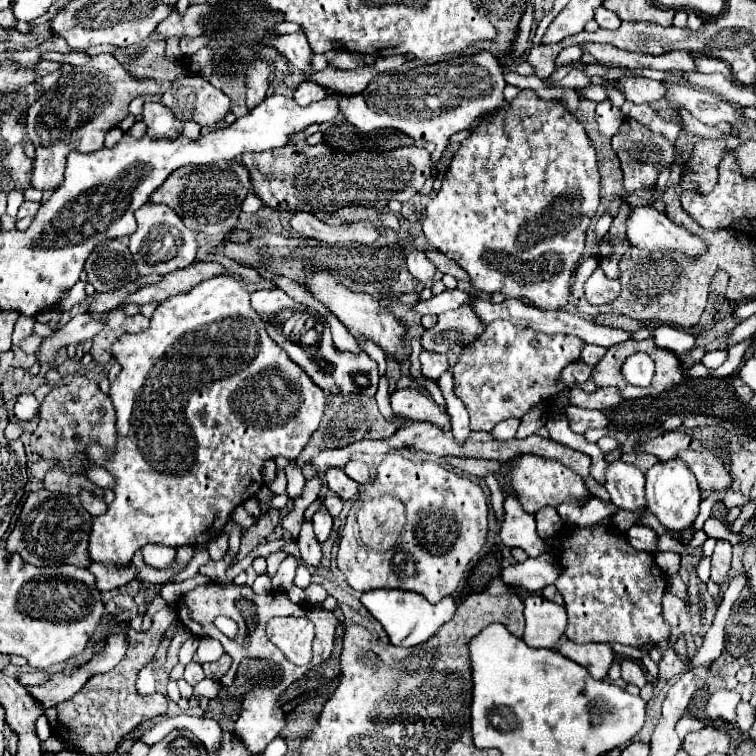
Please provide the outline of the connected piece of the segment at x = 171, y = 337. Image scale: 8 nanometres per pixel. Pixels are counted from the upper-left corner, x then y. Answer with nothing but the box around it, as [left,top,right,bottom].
[89,275,325,567]

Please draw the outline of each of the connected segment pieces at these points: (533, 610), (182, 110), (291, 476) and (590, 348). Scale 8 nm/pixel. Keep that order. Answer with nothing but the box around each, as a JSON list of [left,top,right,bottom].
[[523,595,567,649],[161,77,231,125],[285,465,307,501],[581,345,607,367]]

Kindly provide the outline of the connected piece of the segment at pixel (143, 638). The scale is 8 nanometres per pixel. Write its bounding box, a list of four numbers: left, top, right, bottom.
[47,607,175,755]

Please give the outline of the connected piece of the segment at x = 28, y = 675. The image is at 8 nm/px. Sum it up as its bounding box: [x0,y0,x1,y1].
[21,671,51,685]

